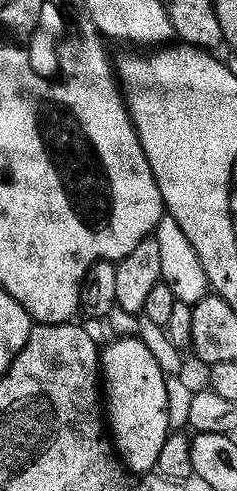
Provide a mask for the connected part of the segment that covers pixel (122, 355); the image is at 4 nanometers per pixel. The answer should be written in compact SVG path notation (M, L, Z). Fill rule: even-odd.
M118 338L101 347L100 386L104 391L104 418L114 452L131 475L149 474L157 467L160 448L164 448L164 440L172 433L166 379L157 356L138 338Z

